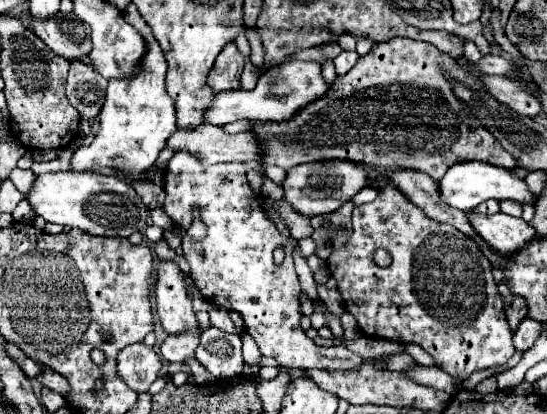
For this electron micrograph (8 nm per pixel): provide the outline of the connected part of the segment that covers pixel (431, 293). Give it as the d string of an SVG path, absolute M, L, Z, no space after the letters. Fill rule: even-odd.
M381 185L379 197L373 203L353 209L353 235L345 247L337 249L327 259L327 267L337 279L345 309L357 319L357 325L365 335L377 335L379 339L397 343L417 343L435 359L437 367L455 379L465 381L473 371L505 365L515 353L513 331L505 317L503 297L493 279L493 265L481 247L453 225L429 219L395 185ZM377 249L391 253L393 263L389 267L379 267L373 261Z

